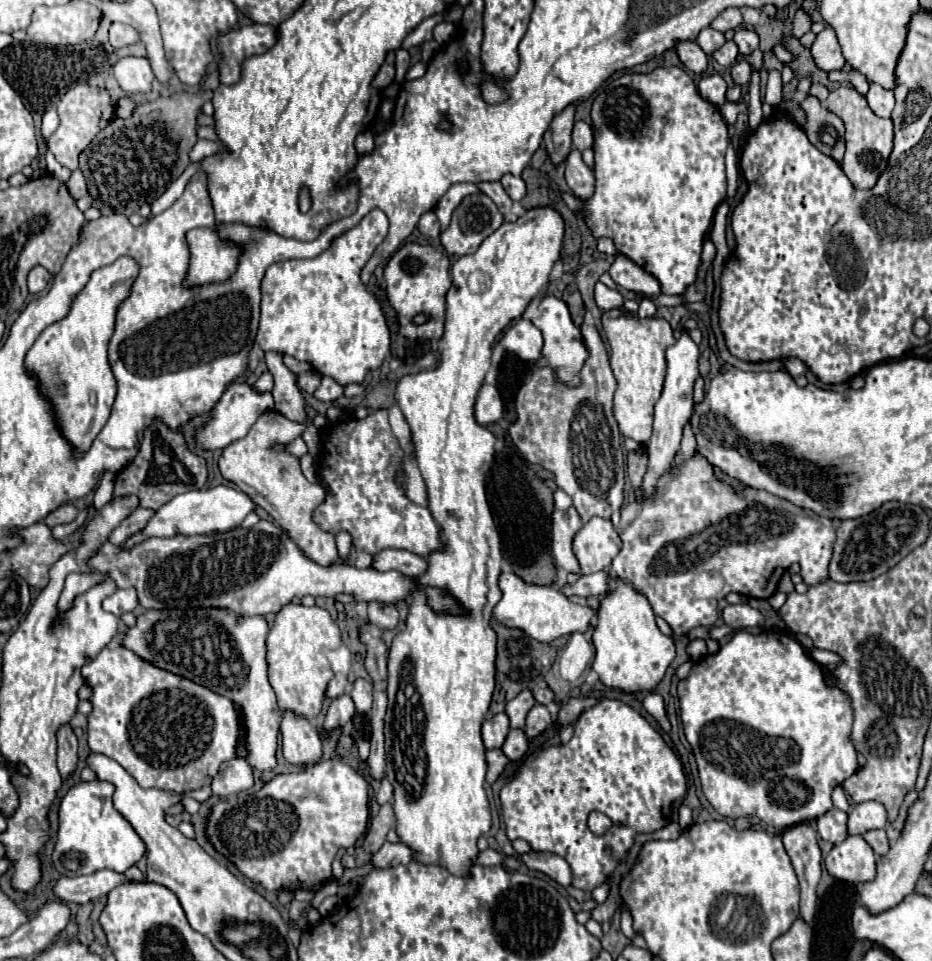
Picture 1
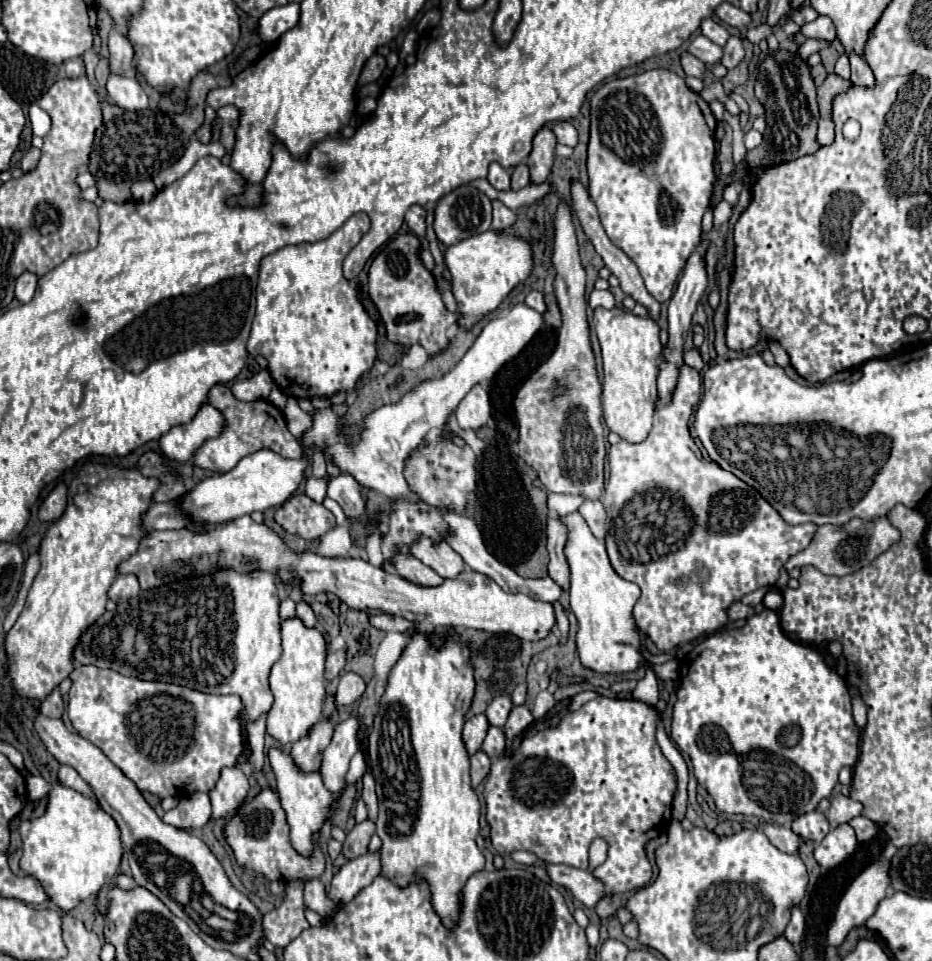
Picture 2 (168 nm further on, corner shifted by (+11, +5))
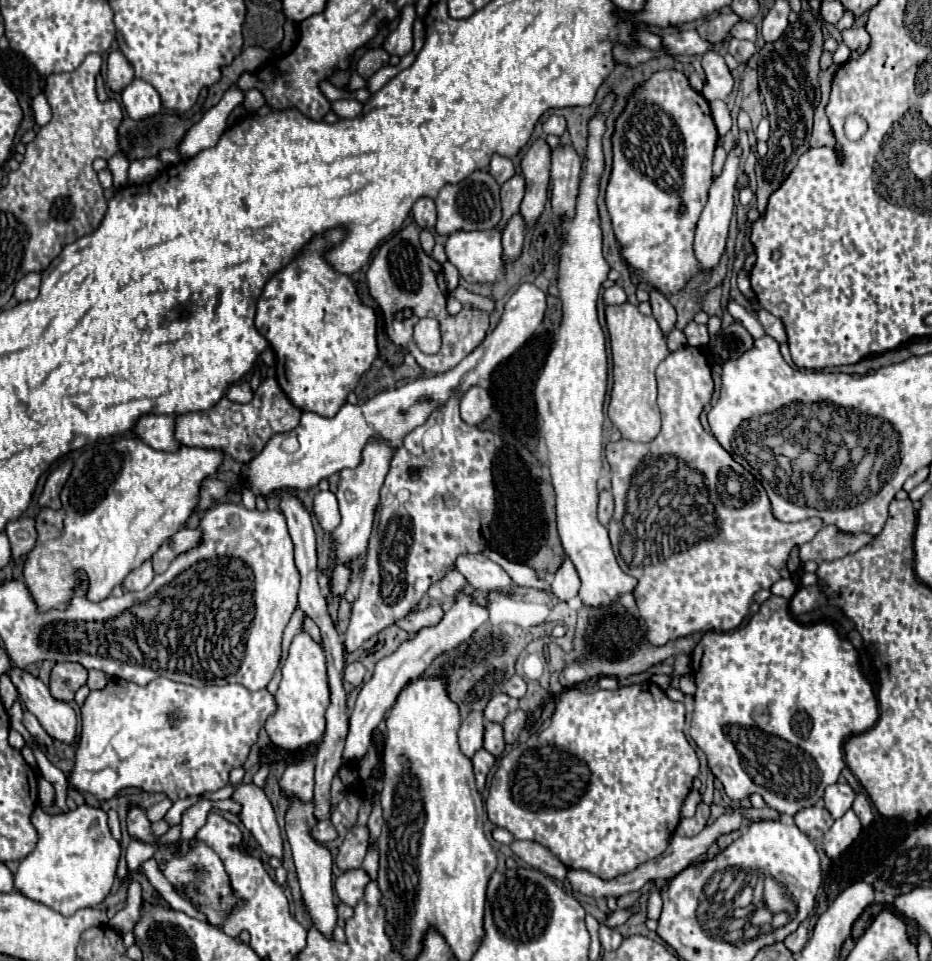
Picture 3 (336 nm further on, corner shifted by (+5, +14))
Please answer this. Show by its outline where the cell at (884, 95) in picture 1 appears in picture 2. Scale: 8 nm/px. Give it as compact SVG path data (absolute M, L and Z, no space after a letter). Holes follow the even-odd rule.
M850 53L850 65L852 65L852 83L860 85L860 87L874 87L876 79L872 75L872 69L862 61L862 57L858 57L856 53Z

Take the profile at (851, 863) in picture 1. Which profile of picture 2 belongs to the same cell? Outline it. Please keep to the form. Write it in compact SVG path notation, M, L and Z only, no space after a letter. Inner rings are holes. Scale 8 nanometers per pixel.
M840 825L830 831L824 841L814 849L814 857L820 867L832 869L838 867L844 859L848 859L858 847L856 833L850 825Z

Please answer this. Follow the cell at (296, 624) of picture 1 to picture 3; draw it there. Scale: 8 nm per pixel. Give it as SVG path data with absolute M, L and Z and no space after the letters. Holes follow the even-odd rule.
M300 632L294 636L288 658L282 666L282 682L276 692L278 712L266 722L266 732L274 746L284 750L304 750L318 742L326 730L326 708L330 706L330 688L326 674L326 658L322 648L310 638L310 634Z

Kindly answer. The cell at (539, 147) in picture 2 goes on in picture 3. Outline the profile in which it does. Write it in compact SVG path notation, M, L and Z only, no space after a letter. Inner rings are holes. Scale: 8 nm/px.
M538 138L522 158L522 174L526 180L526 196L520 206L520 214L526 228L534 226L544 212L550 184L550 146L544 138Z

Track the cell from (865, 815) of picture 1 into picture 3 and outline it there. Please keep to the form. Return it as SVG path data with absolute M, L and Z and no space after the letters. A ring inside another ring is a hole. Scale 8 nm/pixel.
M836 782L824 790L824 804L826 804L826 810L832 814L832 818L840 818L846 810L850 810L854 798L856 794L846 782L844 784Z

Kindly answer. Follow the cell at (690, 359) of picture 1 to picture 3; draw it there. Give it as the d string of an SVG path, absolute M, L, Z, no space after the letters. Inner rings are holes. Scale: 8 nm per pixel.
M736 142L734 148L726 156L726 162L724 162L720 176L712 180L712 186L710 186L710 192L708 192L708 202L706 202L702 216L698 220L698 226L696 226L694 250L696 250L696 258L698 258L704 272L718 264L718 260L720 260L724 248L726 248L728 224L730 224L730 218L734 214L734 190L736 190L736 180L738 180L738 172L740 172L740 156L742 156L742 148Z

